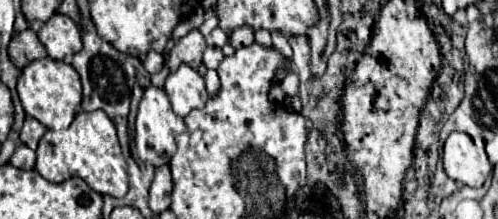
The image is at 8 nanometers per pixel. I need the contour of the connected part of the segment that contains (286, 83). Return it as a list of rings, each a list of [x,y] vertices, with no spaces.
[[[290,71],[290,73],[282,79],[280,87],[282,87],[282,91],[284,91],[288,97],[290,97],[290,95],[296,95],[296,93],[298,93],[298,73]]]

